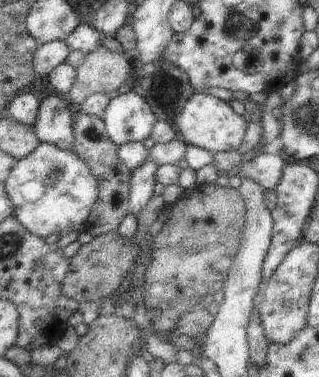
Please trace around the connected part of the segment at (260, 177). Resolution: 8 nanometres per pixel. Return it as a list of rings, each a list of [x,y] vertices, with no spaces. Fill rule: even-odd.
[[[259,153],[250,161],[243,160],[233,173],[238,174],[241,179],[253,179],[259,186],[270,191],[279,184],[286,163],[281,155]]]

